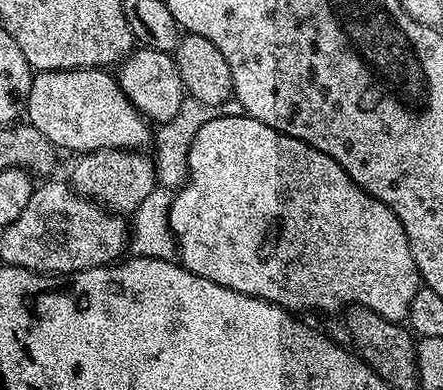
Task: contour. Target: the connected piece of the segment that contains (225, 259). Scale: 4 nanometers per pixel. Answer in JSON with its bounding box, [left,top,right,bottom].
[168,113,421,323]

